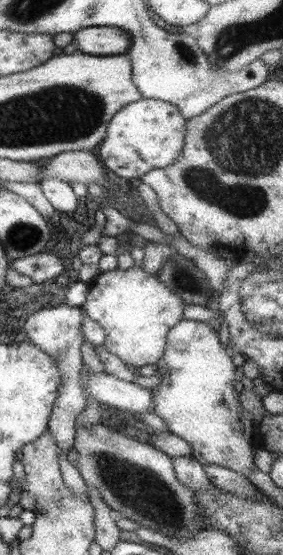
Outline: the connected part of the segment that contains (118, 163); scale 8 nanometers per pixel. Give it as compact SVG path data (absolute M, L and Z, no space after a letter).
M140 99L125 104L107 124L105 137L98 148L98 156L105 169L116 177L138 181L152 169L163 169L172 164L183 147L184 123L176 106L152 99Z

